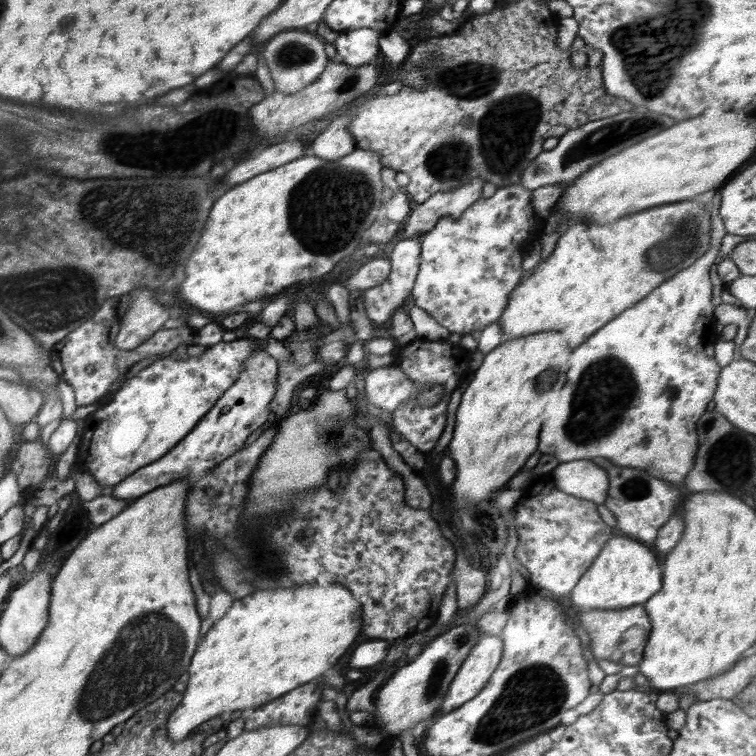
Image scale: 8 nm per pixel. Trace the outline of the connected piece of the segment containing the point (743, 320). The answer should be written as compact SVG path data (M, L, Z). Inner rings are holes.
M740 303L734 304L721 304L715 306L714 316L716 323L736 324L738 327L736 337L733 338L735 343L734 360L744 360L742 354L740 354L740 346L744 342L749 332L752 318L754 317L753 311L747 309Z

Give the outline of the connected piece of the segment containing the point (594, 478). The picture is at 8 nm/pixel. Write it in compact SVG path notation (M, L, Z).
M588 459L560 463L549 475L566 494L590 500L597 505L602 505L606 501L610 484L608 475Z

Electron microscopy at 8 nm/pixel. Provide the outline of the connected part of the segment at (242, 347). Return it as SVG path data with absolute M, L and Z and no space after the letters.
M236 339L218 342L199 356L159 359L128 379L110 401L98 404L97 411L84 412L86 425L74 465L92 474L102 487L116 486L128 474L151 464L178 444L194 425L206 416L220 396L238 380L241 364L250 352L264 344L264 339Z

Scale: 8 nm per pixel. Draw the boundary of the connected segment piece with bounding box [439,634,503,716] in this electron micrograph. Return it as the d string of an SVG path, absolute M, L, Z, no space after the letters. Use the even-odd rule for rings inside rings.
M482 634L478 644L470 651L450 683L439 716L448 714L472 700L486 686L502 658L502 653L503 642L499 636Z

